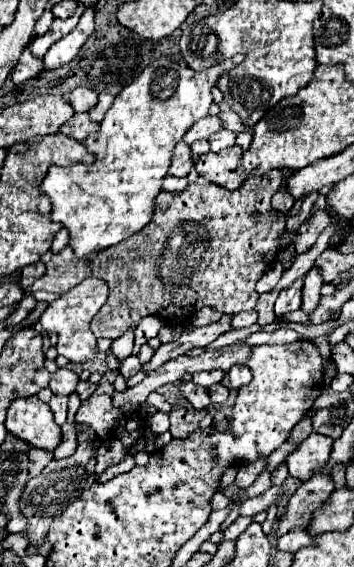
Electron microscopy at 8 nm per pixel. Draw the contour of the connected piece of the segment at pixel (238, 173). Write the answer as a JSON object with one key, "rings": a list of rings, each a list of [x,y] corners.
{"rings":[[[233,145],[219,153],[209,151],[197,159],[195,169],[201,177],[205,177],[211,183],[217,183],[225,189],[237,189],[247,179],[247,173],[239,169],[241,155],[243,155],[243,149],[239,145]]]}

